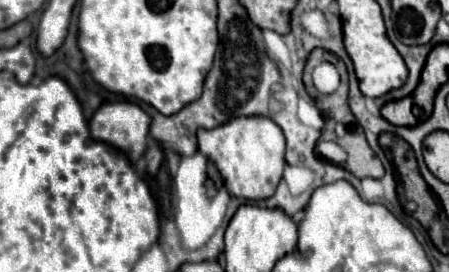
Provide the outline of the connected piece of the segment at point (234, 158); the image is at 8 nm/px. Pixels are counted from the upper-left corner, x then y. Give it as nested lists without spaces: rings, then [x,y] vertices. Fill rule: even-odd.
[[[265,116],[229,120],[229,124],[221,124],[221,128],[209,132],[201,130],[197,138],[199,152],[213,160],[231,196],[243,200],[265,200],[275,194],[285,168],[285,138],[273,120]]]

